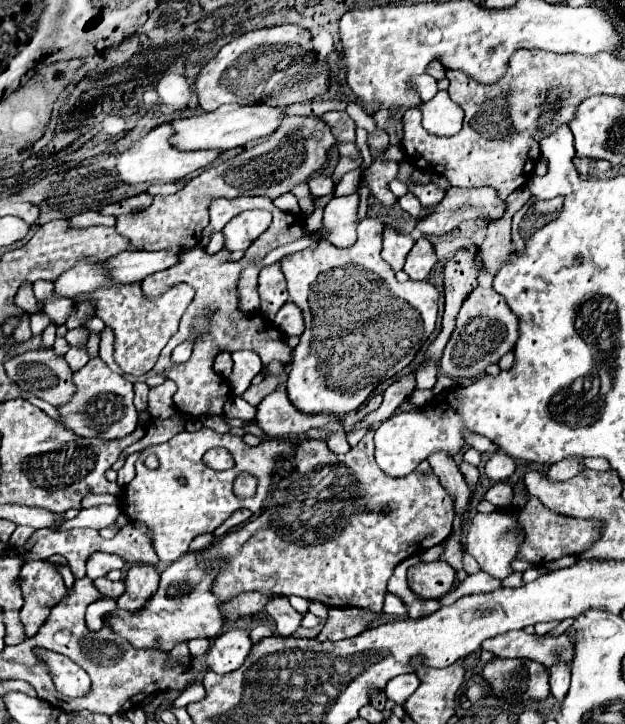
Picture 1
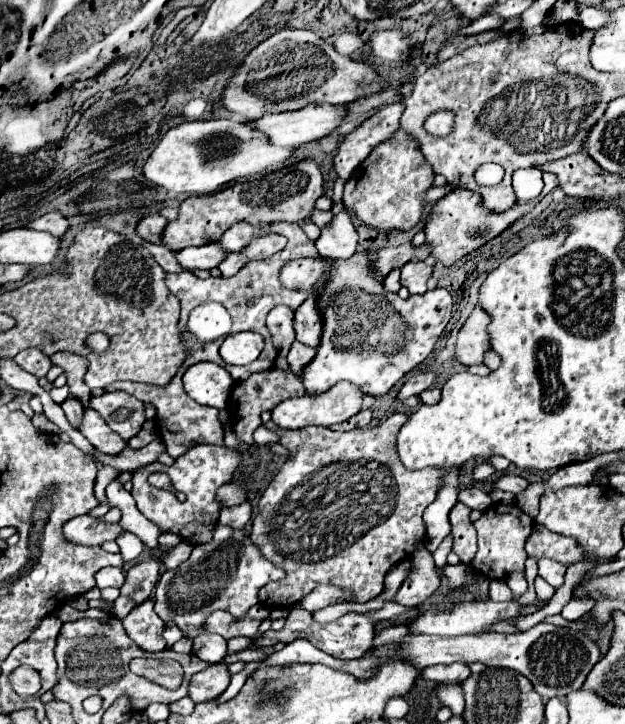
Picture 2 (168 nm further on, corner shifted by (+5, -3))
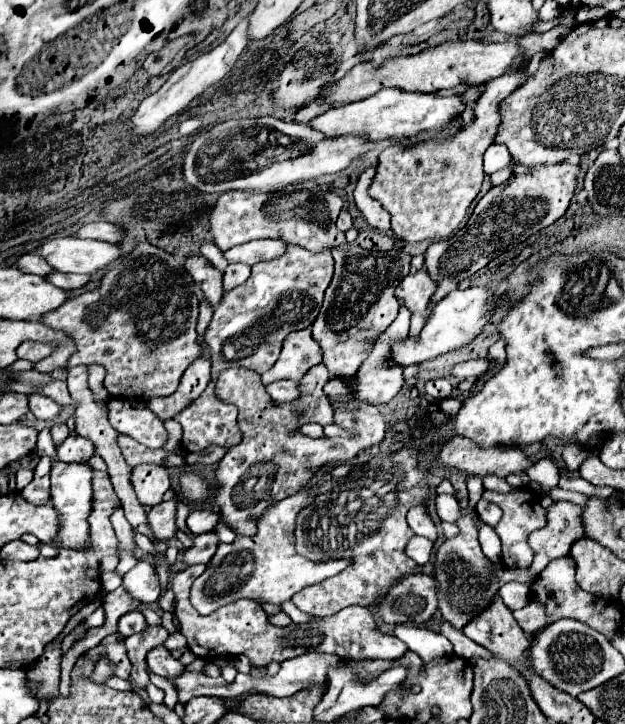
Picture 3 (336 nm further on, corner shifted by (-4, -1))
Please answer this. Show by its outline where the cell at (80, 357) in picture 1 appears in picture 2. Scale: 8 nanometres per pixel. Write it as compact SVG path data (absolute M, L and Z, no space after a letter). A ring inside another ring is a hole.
M68 395L65 402L62 404L62 409L71 426L79 431L78 424L80 424L80 420L82 420L82 406L80 402Z

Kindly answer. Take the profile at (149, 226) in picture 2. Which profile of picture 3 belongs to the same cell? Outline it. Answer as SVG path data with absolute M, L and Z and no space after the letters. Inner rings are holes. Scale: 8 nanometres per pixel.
M191 254L185 262L185 268L191 272L193 280L199 284L199 288L203 290L205 300L213 306L217 306L217 302L221 302L223 296L223 286L221 286L221 272L213 266L207 266L203 262L201 256Z

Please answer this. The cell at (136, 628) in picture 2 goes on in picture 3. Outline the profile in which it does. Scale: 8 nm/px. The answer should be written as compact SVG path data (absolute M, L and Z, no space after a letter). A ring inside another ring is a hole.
M163 644L149 650L147 666L151 672L155 672L157 676L163 676L163 678L175 678L175 674L183 674L183 666L171 656L169 650L165 650Z

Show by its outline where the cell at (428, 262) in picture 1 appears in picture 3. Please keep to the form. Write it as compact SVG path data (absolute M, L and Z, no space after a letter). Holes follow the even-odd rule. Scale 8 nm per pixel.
M425 270L409 274L395 288L395 296L399 298L399 302L411 314L415 314L415 312L423 314L427 310L427 306L429 306L429 300L433 296L433 292L435 292L435 282L429 278L429 274Z

